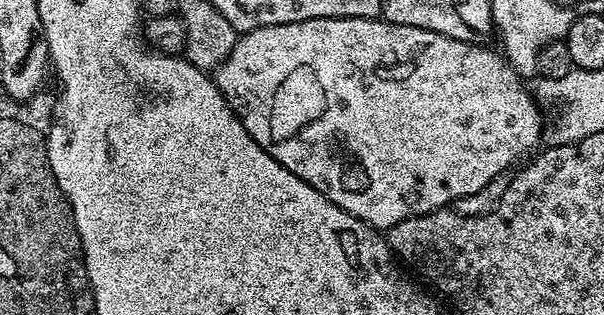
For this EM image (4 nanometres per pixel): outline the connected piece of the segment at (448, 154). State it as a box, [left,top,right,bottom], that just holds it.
[215,17,542,231]

